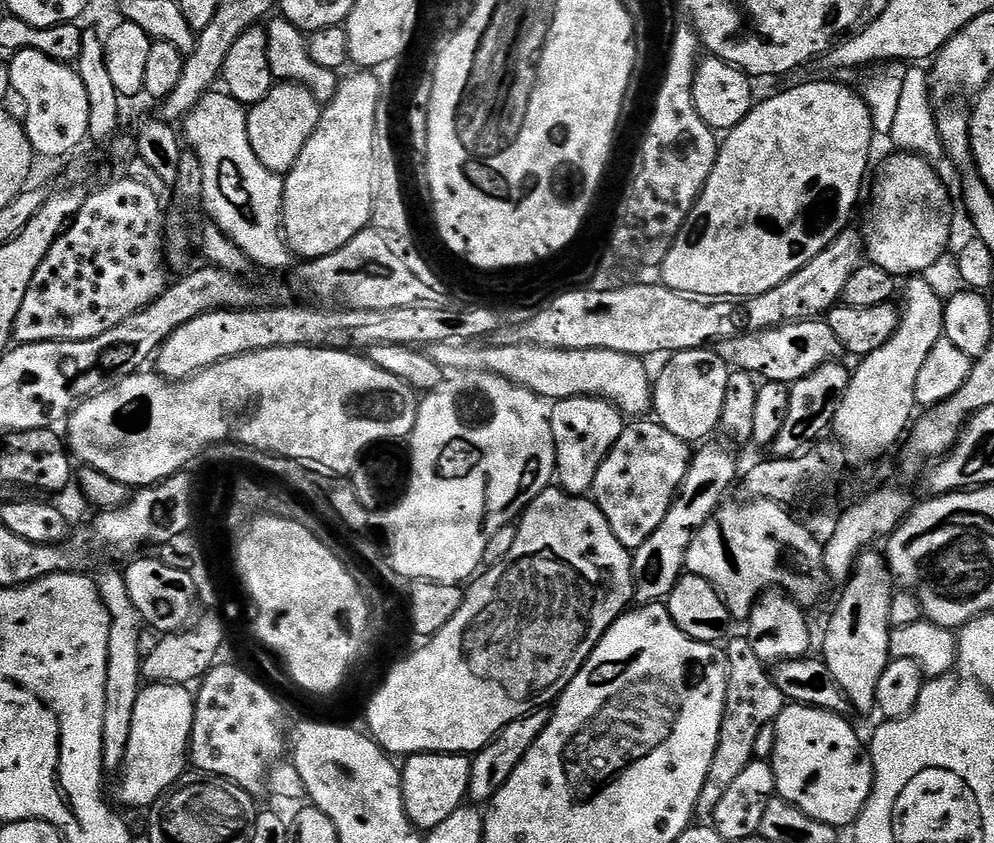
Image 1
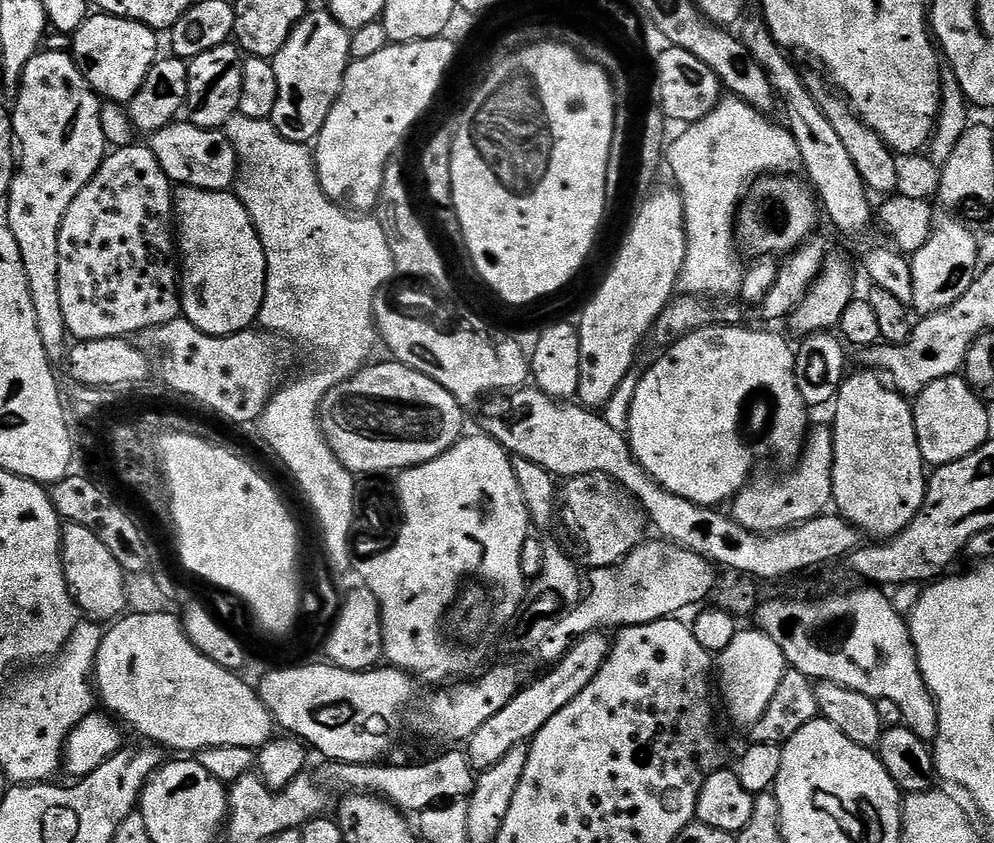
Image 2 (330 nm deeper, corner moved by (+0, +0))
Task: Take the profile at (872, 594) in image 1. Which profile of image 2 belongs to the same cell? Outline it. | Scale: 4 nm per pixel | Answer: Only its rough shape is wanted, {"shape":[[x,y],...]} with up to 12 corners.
{"shape":[[845,375],[830,421],[832,504],[897,536],[928,476],[912,404]]}

